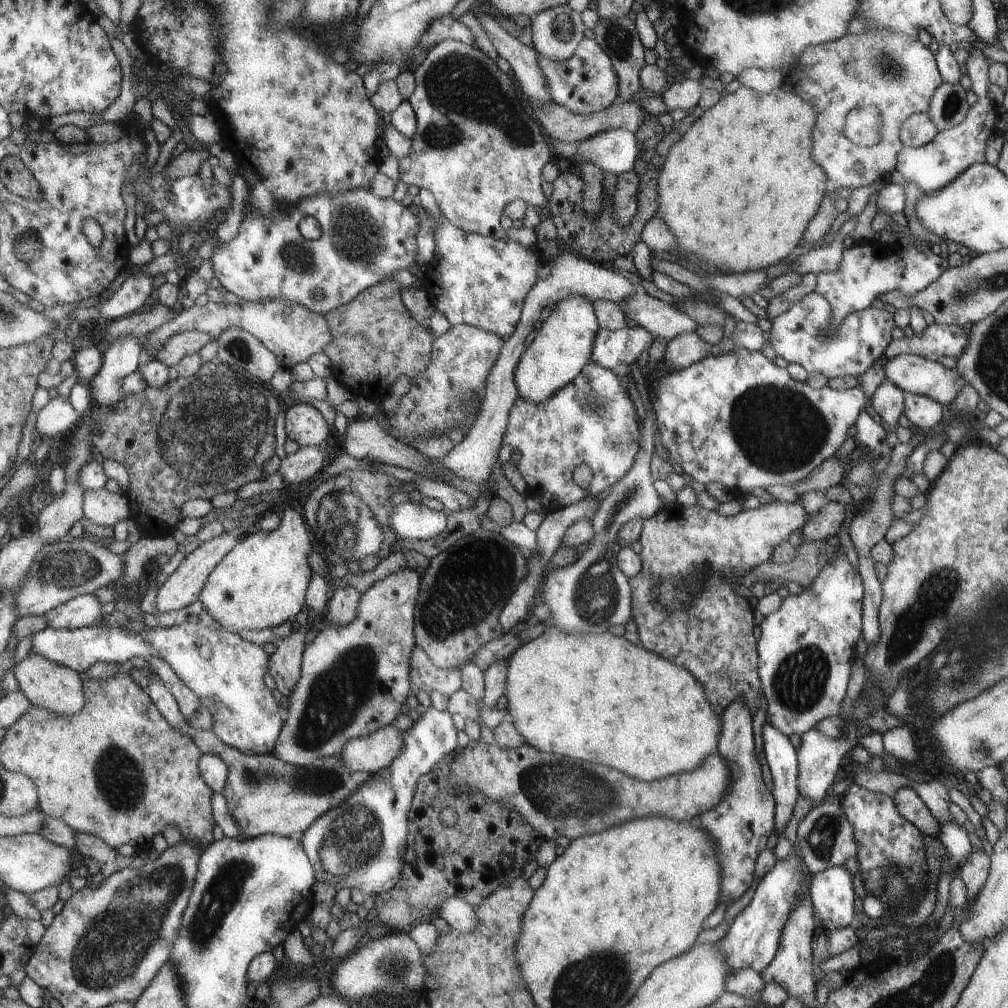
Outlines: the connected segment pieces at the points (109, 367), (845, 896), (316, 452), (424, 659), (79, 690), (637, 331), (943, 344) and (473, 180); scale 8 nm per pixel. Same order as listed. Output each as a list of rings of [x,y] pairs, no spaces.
[[[124,337],[105,353],[102,370],[92,380],[96,408],[111,407],[124,400],[124,377],[143,363],[142,337]]]
[[[842,866],[816,873],[809,884],[813,910],[825,932],[843,929],[854,921],[854,887],[850,874]]]
[[[324,444],[300,447],[295,453],[283,458],[278,470],[283,480],[302,486],[312,480],[328,464],[325,459],[325,450]]]
[[[418,646],[412,649],[409,677],[417,691],[441,692],[444,696],[451,696],[461,688],[461,669],[450,667],[438,668],[430,657]]]
[[[31,652],[15,667],[15,672],[19,680],[20,690],[27,694],[34,705],[60,714],[75,715],[82,712],[88,704],[87,686],[80,676],[81,672],[71,666],[54,662],[44,655]]]
[[[640,325],[623,329],[600,329],[595,336],[592,363],[599,363],[608,370],[618,364],[632,364],[645,348],[650,348],[655,336]]]
[[[938,322],[928,325],[921,335],[913,335],[911,338],[892,339],[891,344],[887,346],[887,358],[898,357],[899,354],[913,354],[921,357],[931,358],[932,354],[936,356],[954,356],[959,357],[967,345],[969,334],[968,328],[958,325],[943,325]]]
[[[456,39],[435,44],[413,73],[415,87],[408,101],[415,112],[417,129],[411,138],[411,152],[398,159],[402,182],[432,192],[443,215],[468,233],[505,237],[500,218],[512,201],[520,199],[532,205],[542,221],[552,218],[550,199],[542,191],[543,170],[550,160],[550,148],[538,122],[518,98],[510,76],[482,49]]]

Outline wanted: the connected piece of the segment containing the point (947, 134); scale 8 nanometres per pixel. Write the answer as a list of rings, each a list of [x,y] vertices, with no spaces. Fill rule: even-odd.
[[[974,48],[967,56],[965,64],[967,74],[972,81],[972,88],[977,96],[978,102],[969,108],[964,120],[952,128],[936,133],[935,140],[921,147],[903,147],[898,154],[899,162],[895,168],[900,171],[905,182],[915,182],[921,189],[921,196],[933,193],[935,190],[943,189],[956,177],[960,176],[970,164],[984,163],[986,156],[986,142],[992,132],[1000,133],[995,120],[997,117],[997,106],[992,104],[988,98],[988,84],[990,84],[989,66],[992,63],[982,54],[981,49]]]

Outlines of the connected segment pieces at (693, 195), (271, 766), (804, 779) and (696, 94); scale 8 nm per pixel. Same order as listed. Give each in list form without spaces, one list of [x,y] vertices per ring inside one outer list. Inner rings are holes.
[[[741,85],[735,92],[722,94],[718,102],[707,109],[701,118],[697,118],[692,127],[669,150],[669,155],[657,181],[659,207],[656,215],[670,226],[670,230],[676,234],[677,238],[677,250],[671,254],[673,259],[687,259],[708,272],[707,264],[712,262],[711,265],[715,272],[736,273],[766,269],[789,256],[802,241],[811,218],[818,213],[819,206],[822,205],[823,198],[827,196],[826,192],[830,187],[827,172],[813,158],[813,129],[816,122],[816,108],[796,93],[784,91],[782,88],[766,94],[757,93],[755,90]]]
[[[190,726],[186,734],[192,738],[196,746],[203,754],[217,754],[228,765],[229,771],[222,794],[226,797],[229,811],[241,832],[247,838],[259,837],[265,834],[275,834],[281,837],[300,836],[322,813],[339,805],[347,796],[350,796],[356,789],[359,789],[363,782],[372,775],[366,771],[352,772],[344,765],[336,768],[325,768],[321,765],[304,766],[287,763],[280,757],[274,755],[247,755],[234,747],[224,744],[220,737],[212,731],[203,731]]]
[[[815,726],[801,734],[799,750],[799,791],[804,798],[808,798],[816,807],[830,792],[836,781],[842,775],[842,757],[849,751],[844,739],[834,739],[816,730]]]
[[[679,77],[661,95],[665,110],[670,114],[673,110],[695,107],[702,96],[703,88],[698,80]]]

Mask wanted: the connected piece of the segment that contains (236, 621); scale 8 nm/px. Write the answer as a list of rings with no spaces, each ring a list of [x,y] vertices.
[[[292,504],[281,509],[280,515],[281,523],[276,530],[244,535],[214,567],[199,592],[202,606],[222,628],[236,633],[274,628],[286,620],[294,620],[302,610],[314,574],[308,562],[308,553],[314,553],[315,548],[310,546],[302,514],[296,512]]]

